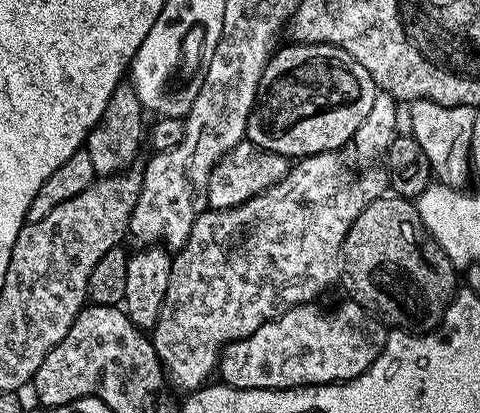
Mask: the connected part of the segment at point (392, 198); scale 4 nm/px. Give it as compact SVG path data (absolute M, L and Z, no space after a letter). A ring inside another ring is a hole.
M380 195L357 215L343 240L341 286L350 300L382 319L388 326L408 331L438 329L445 311L455 300L457 267L431 237L419 219L418 208L410 200L396 195Z

